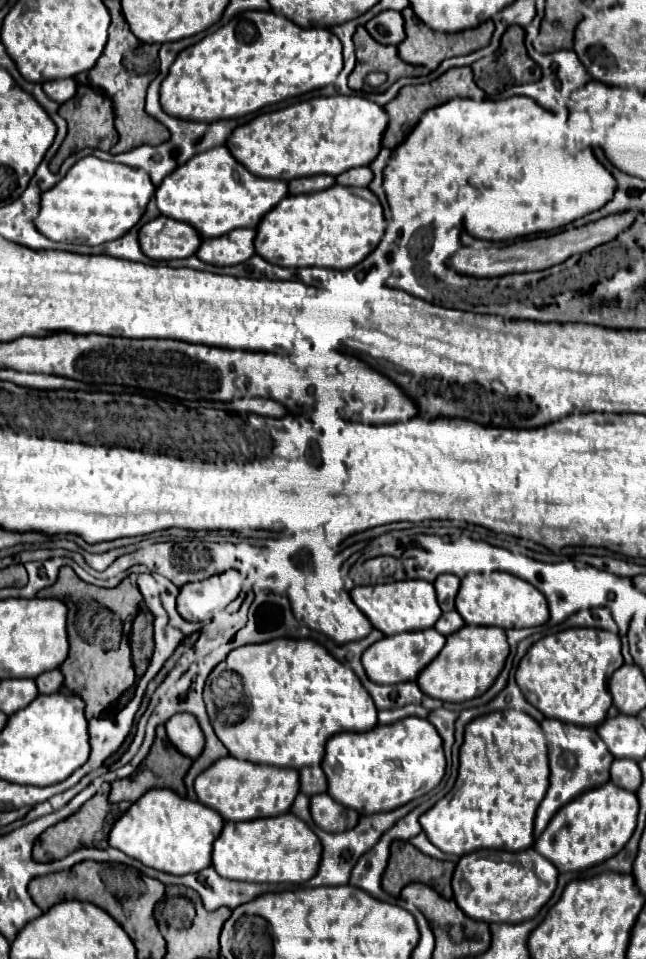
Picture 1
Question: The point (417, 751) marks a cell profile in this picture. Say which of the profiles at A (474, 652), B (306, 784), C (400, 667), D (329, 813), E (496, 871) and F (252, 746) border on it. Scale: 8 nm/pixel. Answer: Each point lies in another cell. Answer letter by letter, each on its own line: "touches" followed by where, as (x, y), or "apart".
A: apart
B: touches (325, 777)
C: apart
D: touches (343, 804)
E: apart
F: touches (342, 732)

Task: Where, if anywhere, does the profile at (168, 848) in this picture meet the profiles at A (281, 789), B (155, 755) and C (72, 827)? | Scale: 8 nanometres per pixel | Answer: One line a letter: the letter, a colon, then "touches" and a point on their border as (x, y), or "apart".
A: touches (212, 808)
B: touches (160, 787)
C: touches (111, 829)

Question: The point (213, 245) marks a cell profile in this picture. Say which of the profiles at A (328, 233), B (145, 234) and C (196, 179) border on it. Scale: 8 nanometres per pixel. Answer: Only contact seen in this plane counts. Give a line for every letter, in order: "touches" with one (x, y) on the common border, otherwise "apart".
A: touches (254, 240)
B: touches (199, 245)
C: touches (229, 231)

